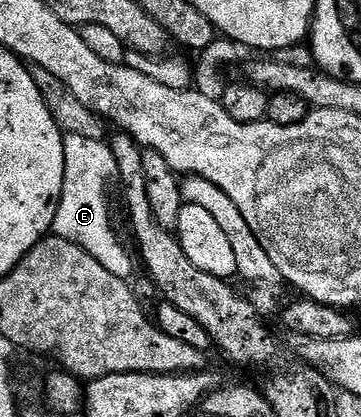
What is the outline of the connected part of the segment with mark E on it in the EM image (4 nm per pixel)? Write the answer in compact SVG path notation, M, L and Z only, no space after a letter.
M66 135L64 138L64 189L60 197L60 205L56 213L53 234L62 239L80 245L80 249L87 251L108 273L116 273L116 277L124 280L131 278L130 274L136 267L136 259L124 244L118 240L114 232L114 223L110 220L110 199L106 190L110 187L110 179L117 176L118 162L109 142L88 137Z

